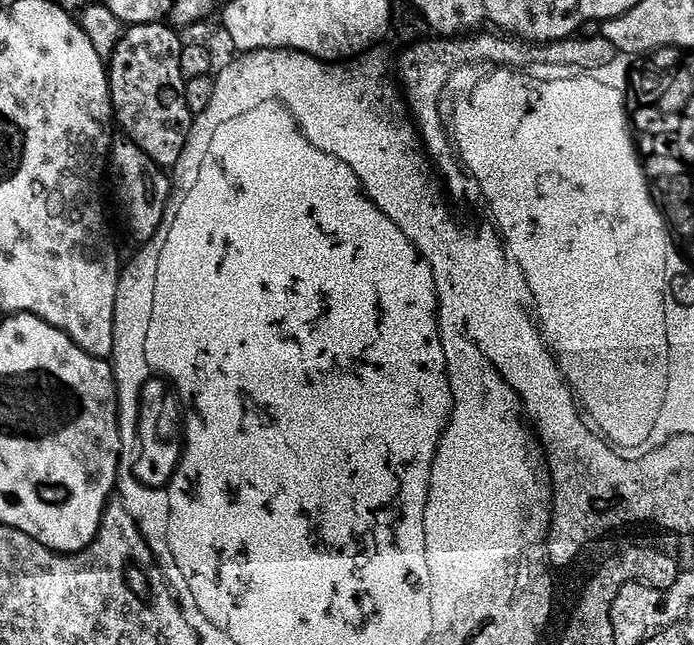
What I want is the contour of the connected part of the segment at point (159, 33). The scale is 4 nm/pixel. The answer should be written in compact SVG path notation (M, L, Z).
M164 22L131 25L111 58L108 74L115 123L124 127L123 135L127 139L133 140L143 152L150 154L152 161L165 170L175 169L178 158L182 158L182 150L188 141L194 119L190 106L186 106L186 77L182 74L180 61L185 41L180 40L175 31L179 32Z

